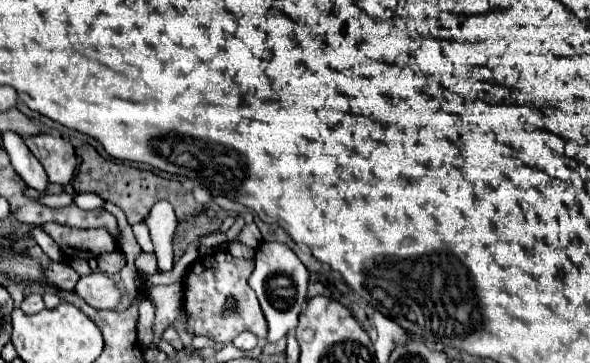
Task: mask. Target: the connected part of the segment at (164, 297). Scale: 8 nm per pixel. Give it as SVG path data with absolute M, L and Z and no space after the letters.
M179 283L157 285L147 289L147 295L155 303L155 337L153 337L155 341L181 315L183 287Z

